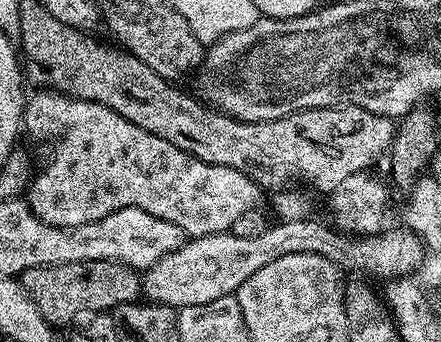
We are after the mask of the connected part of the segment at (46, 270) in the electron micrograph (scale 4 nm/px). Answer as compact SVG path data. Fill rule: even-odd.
M81 261L56 267L34 267L23 272L23 287L41 309L41 317L52 325L71 323L78 315L111 313L126 303L136 302L144 294L143 281L136 268L113 261Z

